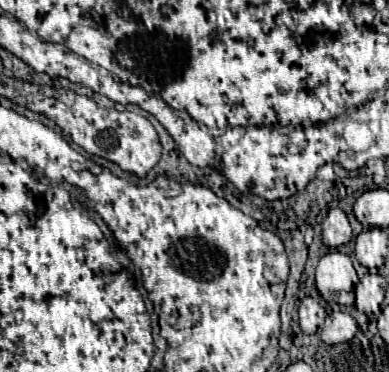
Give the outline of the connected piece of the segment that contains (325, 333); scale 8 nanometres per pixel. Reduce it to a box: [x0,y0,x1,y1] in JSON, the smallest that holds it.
[320,312,358,344]

